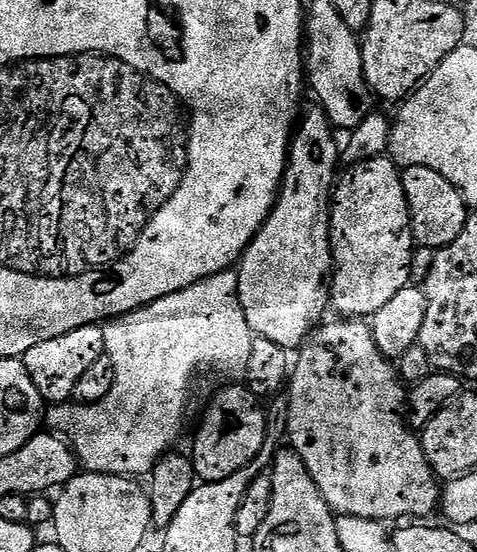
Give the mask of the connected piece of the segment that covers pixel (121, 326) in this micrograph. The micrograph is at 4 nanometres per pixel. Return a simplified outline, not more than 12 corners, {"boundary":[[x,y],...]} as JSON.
{"boundary":[[234,268],[108,320],[96,405],[45,421],[86,472],[146,478],[195,376],[255,338]]}

